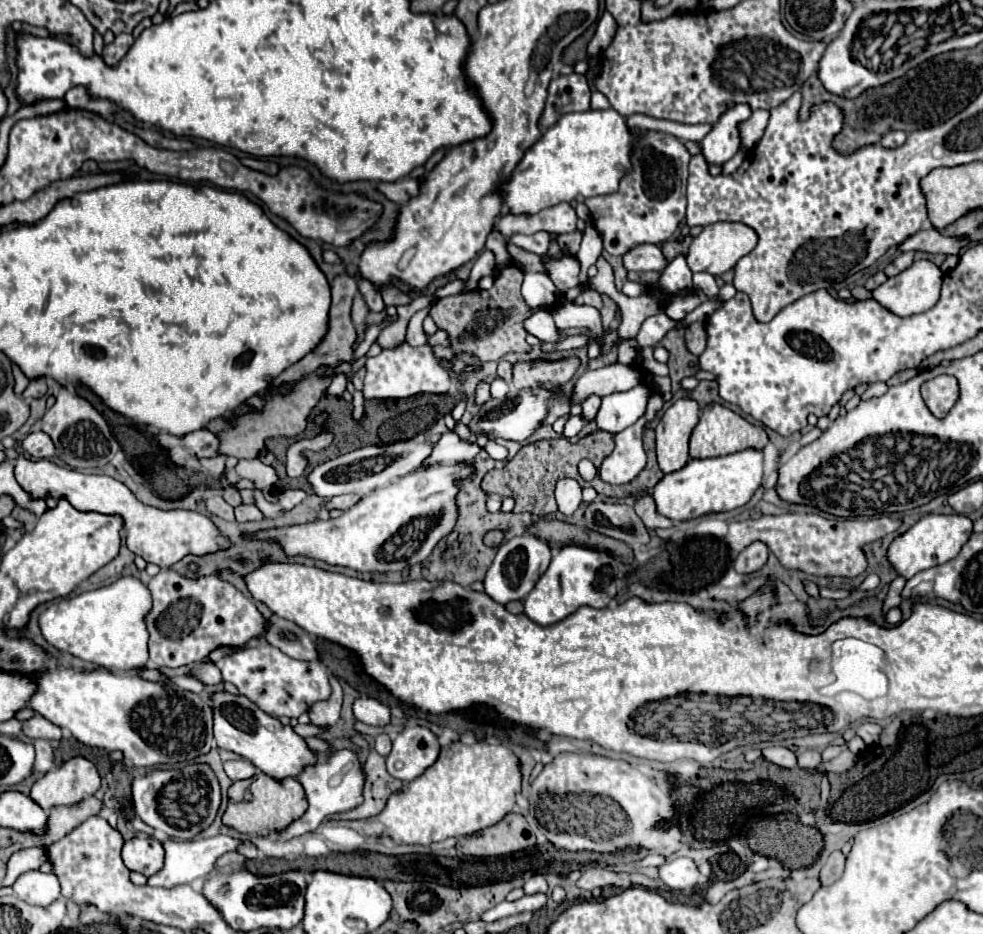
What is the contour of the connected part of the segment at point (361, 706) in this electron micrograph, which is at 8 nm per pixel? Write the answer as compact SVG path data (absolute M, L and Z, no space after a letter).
M370 696L356 698L352 704L352 712L356 720L372 724L372 726L386 726L390 722L390 708Z

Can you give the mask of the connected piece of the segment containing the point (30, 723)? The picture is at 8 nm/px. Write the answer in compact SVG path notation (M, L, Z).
M32 716L30 720L24 720L22 722L22 734L26 734L30 740L36 740L36 738L60 740L62 738L62 730L42 716Z

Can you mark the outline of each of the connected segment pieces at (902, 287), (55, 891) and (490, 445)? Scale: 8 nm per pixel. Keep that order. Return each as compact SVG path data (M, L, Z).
M918 260L902 274L878 286L872 296L896 316L920 314L938 302L942 276L938 266L928 260Z
M40 870L24 872L12 886L14 894L34 906L50 906L54 900L62 898L60 882L54 874L44 874Z
M489 440L484 449L497 461L504 461L508 456L508 451L504 446L497 444L494 440Z

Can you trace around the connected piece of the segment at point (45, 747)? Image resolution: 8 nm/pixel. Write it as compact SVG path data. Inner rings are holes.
M36 740L34 748L36 748L34 772L48 772L50 768L54 768L54 766L50 766L52 764L52 756L54 756L50 742L48 740Z

